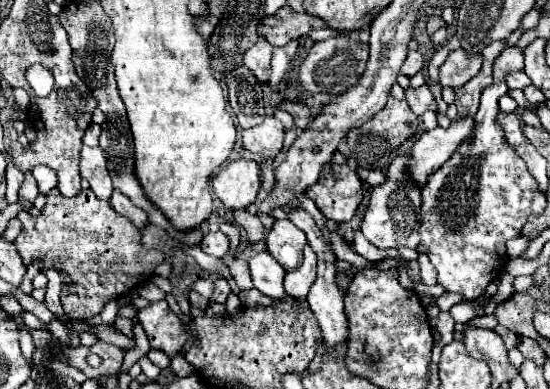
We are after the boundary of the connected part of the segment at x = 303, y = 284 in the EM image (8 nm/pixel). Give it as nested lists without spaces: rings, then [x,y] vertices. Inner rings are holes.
[[[306,246],[302,264],[296,270],[286,272],[284,290],[288,296],[298,298],[300,302],[306,302],[306,294],[308,294],[312,282],[316,280],[316,262],[318,262],[318,258],[316,258],[314,250],[310,246]]]

